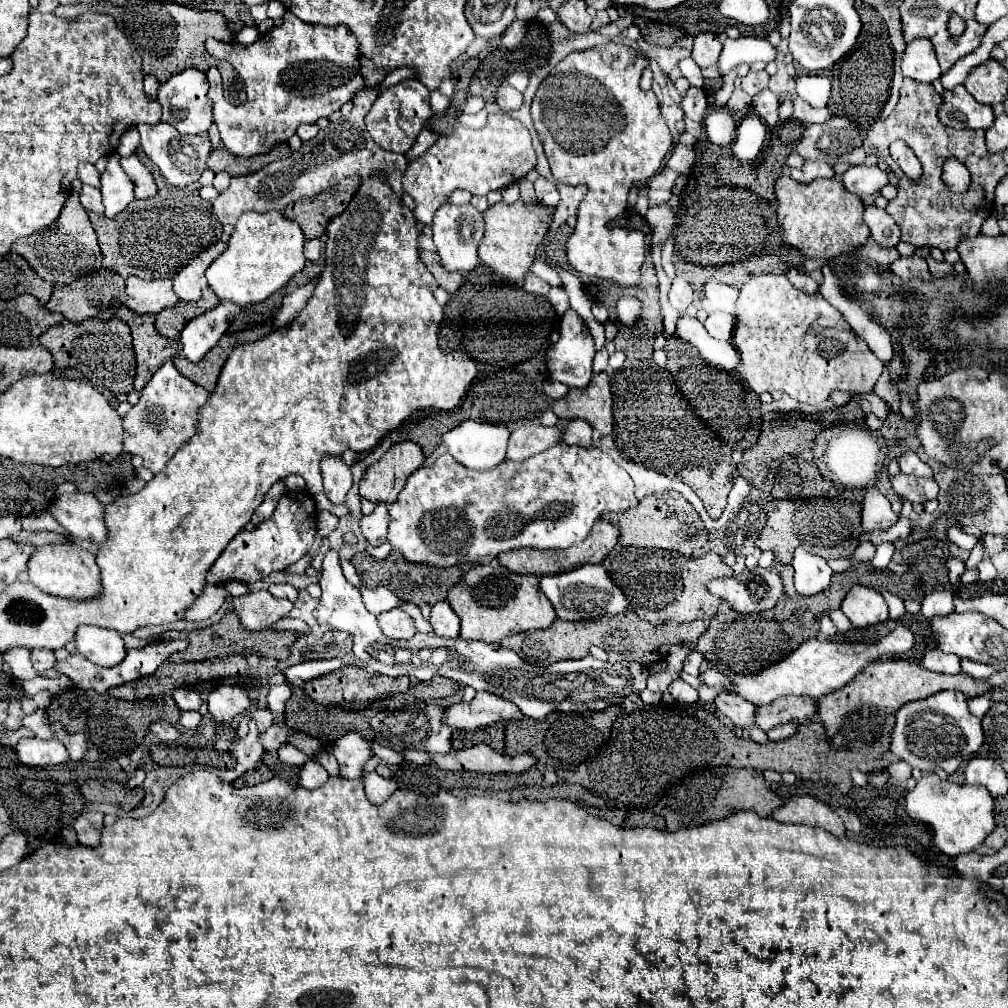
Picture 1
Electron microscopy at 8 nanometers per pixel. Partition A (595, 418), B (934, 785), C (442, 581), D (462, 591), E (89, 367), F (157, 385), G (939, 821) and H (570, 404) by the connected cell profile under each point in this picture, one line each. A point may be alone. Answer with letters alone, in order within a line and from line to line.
A H
B G
C
D
E
F

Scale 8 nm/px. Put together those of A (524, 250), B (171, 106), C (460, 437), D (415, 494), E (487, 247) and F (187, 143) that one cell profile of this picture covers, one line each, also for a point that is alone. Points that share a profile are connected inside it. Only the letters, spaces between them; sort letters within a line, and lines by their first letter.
A E
B
C
D
F

